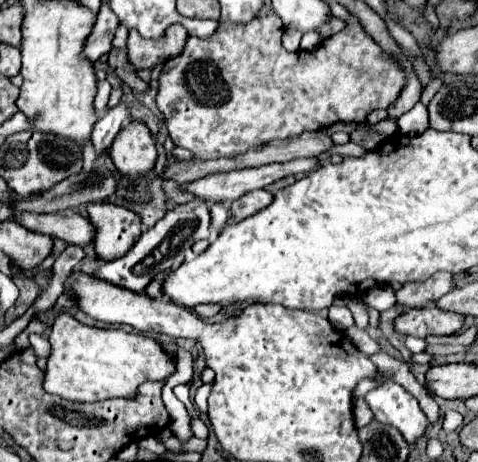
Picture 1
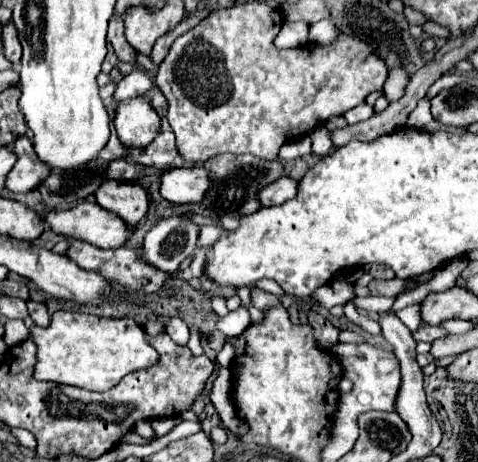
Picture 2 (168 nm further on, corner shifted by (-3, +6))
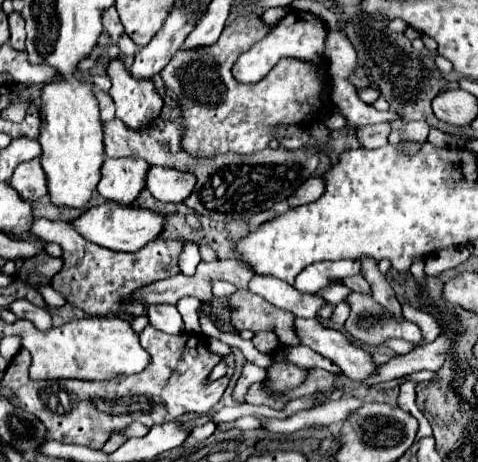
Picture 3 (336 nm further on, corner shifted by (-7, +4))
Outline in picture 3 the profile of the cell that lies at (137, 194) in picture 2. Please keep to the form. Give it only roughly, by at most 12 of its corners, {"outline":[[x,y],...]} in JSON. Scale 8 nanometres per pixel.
{"outline":[[106,159],[98,193],[132,205],[144,189],[144,159]]}

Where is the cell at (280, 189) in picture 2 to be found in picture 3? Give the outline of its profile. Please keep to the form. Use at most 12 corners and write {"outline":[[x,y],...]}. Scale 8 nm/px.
{"outline":[[312,177],[288,199],[288,205],[312,203],[324,193],[324,179]]}

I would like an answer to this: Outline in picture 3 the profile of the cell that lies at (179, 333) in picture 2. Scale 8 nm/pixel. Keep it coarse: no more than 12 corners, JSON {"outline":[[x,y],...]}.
{"outline":[[150,305],[150,325],[178,335],[184,321],[176,305]]}

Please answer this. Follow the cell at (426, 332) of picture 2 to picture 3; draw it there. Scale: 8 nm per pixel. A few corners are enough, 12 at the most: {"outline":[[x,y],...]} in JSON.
{"outline":[[350,293],[344,331],[364,345],[422,339],[372,295]]}

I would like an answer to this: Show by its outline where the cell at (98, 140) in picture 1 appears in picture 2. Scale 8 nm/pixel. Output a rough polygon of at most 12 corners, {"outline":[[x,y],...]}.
{"outline":[[142,69],[126,75],[116,91],[114,105],[142,97],[152,87]]}

